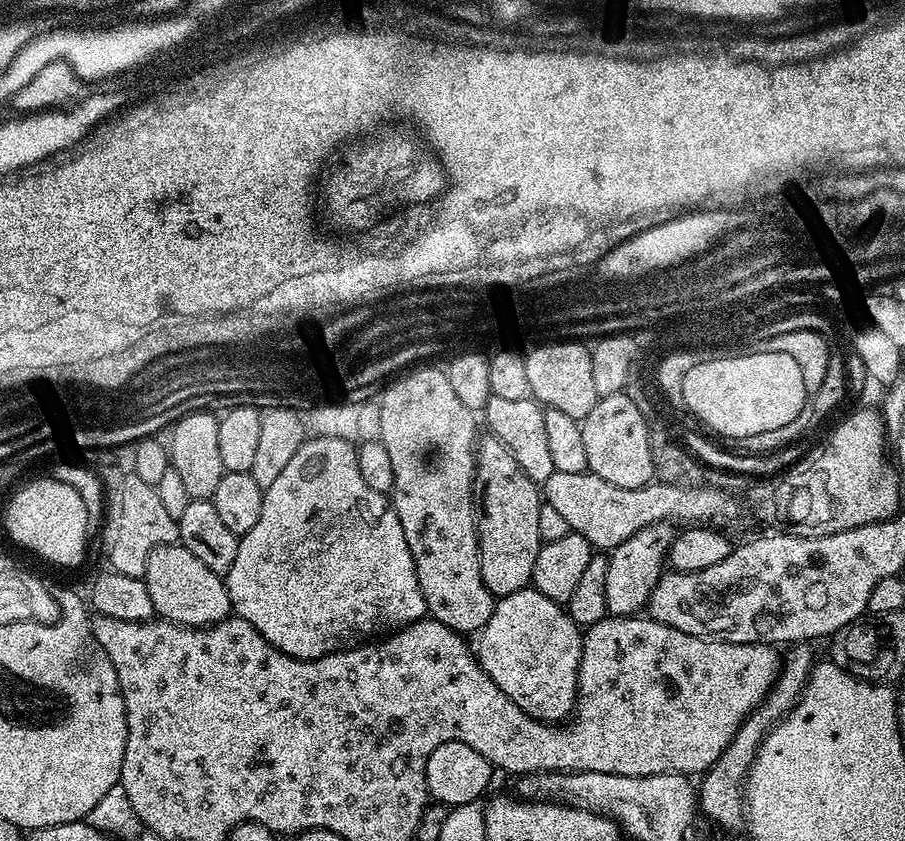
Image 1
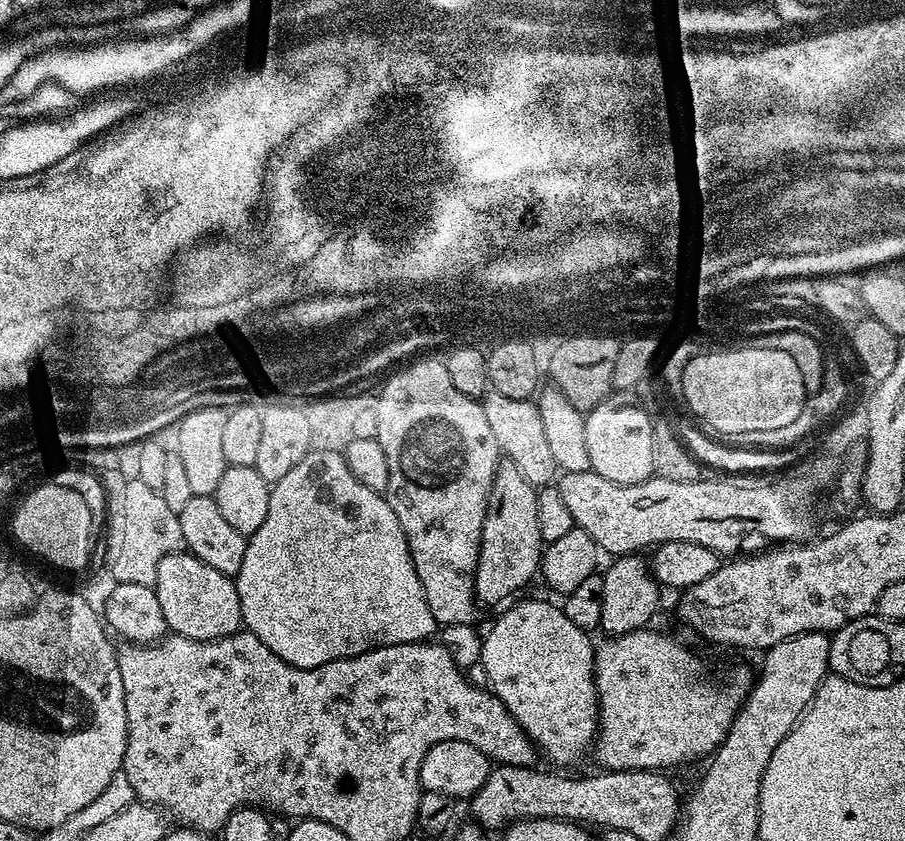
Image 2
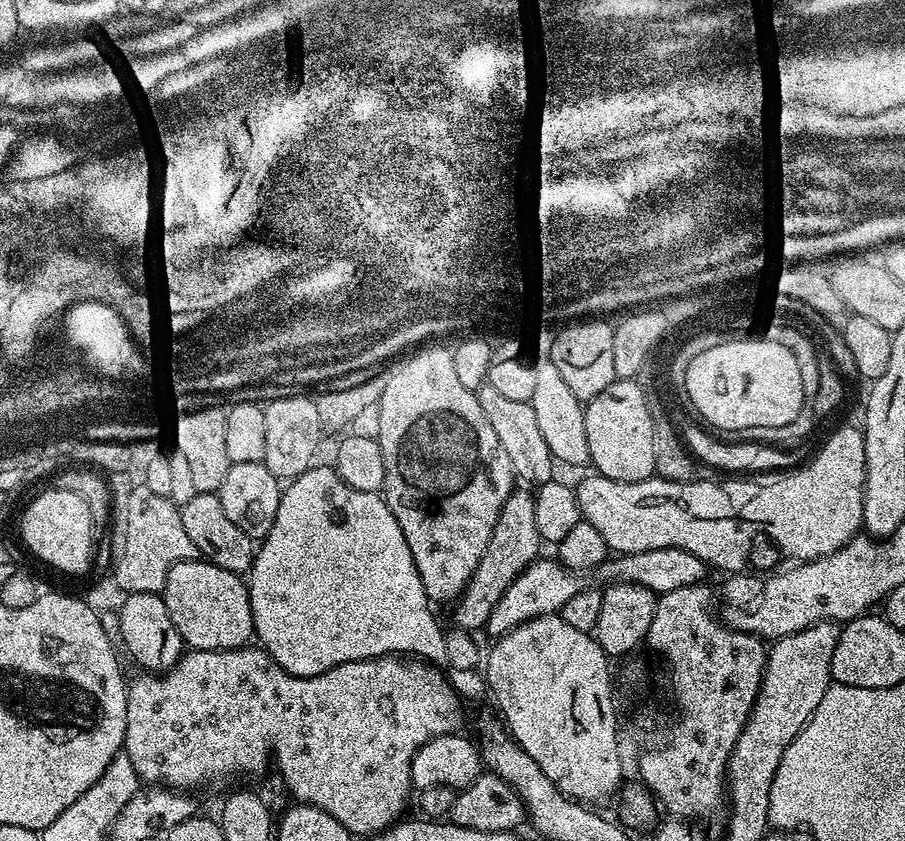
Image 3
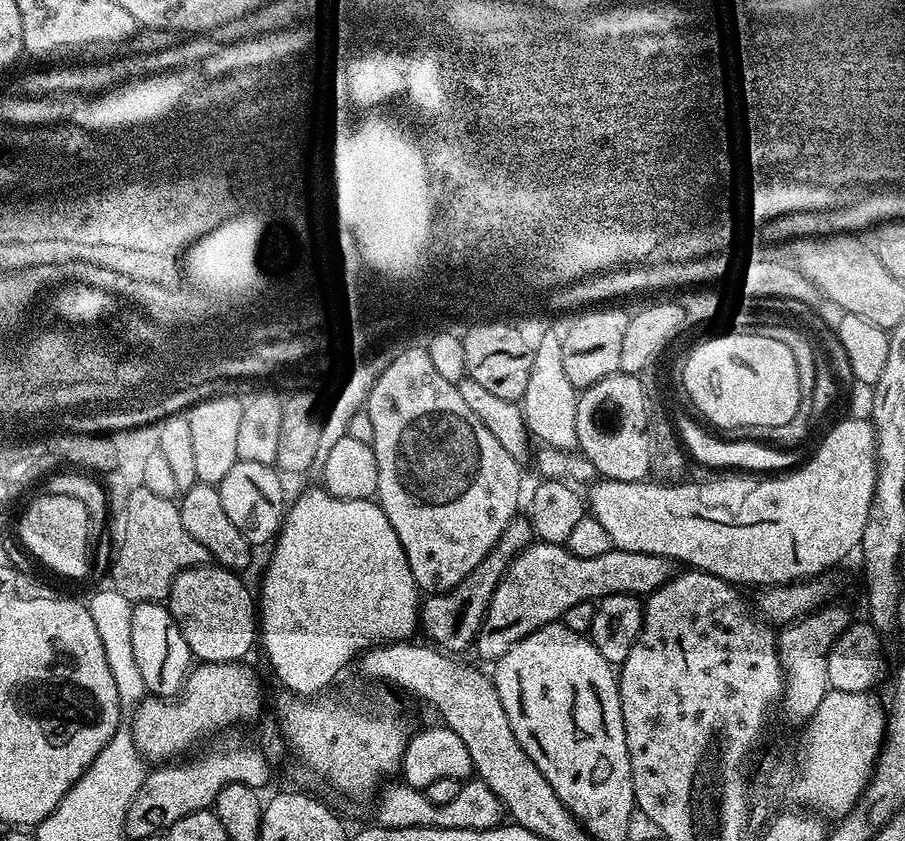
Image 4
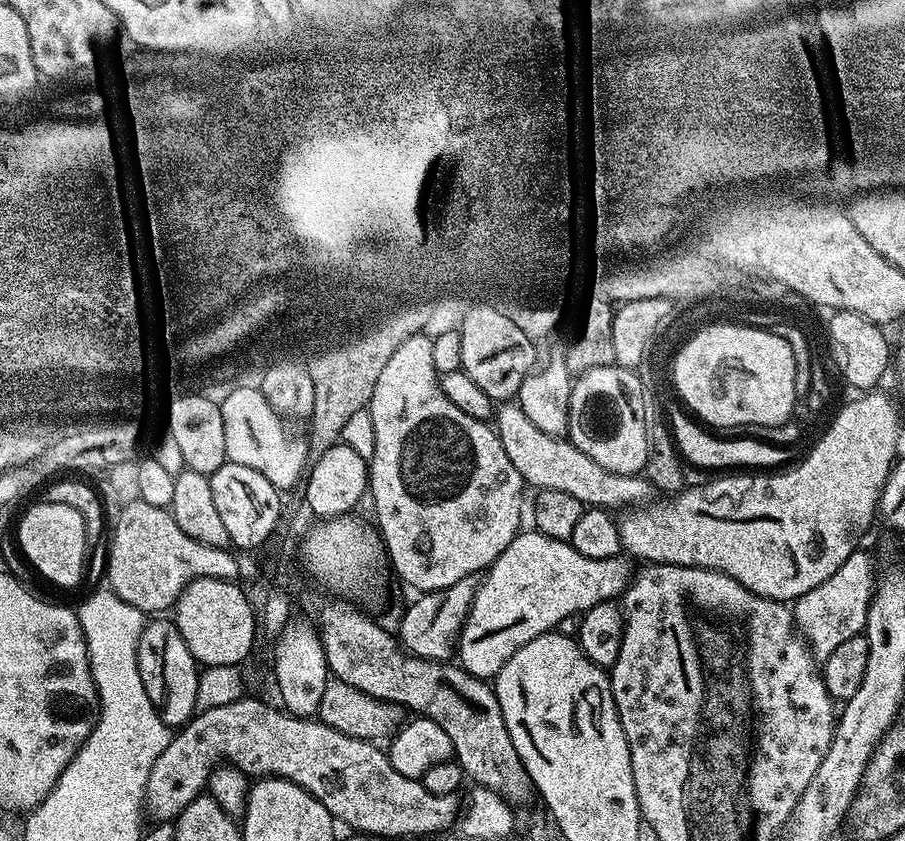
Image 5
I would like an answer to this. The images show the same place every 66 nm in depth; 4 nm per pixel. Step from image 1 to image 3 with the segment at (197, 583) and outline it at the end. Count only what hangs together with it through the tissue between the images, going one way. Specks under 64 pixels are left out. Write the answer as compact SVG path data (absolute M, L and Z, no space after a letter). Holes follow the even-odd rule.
M203 558L183 560L170 566L162 595L166 610L170 610L170 622L174 622L189 649L201 652L243 648L253 639L248 585L239 572L222 570Z

